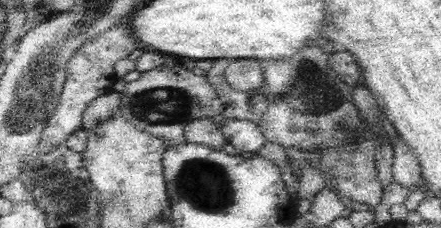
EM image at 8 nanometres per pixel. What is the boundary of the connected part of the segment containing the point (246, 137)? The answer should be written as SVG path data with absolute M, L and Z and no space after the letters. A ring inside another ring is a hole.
M229 117L219 120L219 125L228 143L241 153L255 155L266 142L261 129L253 121Z

